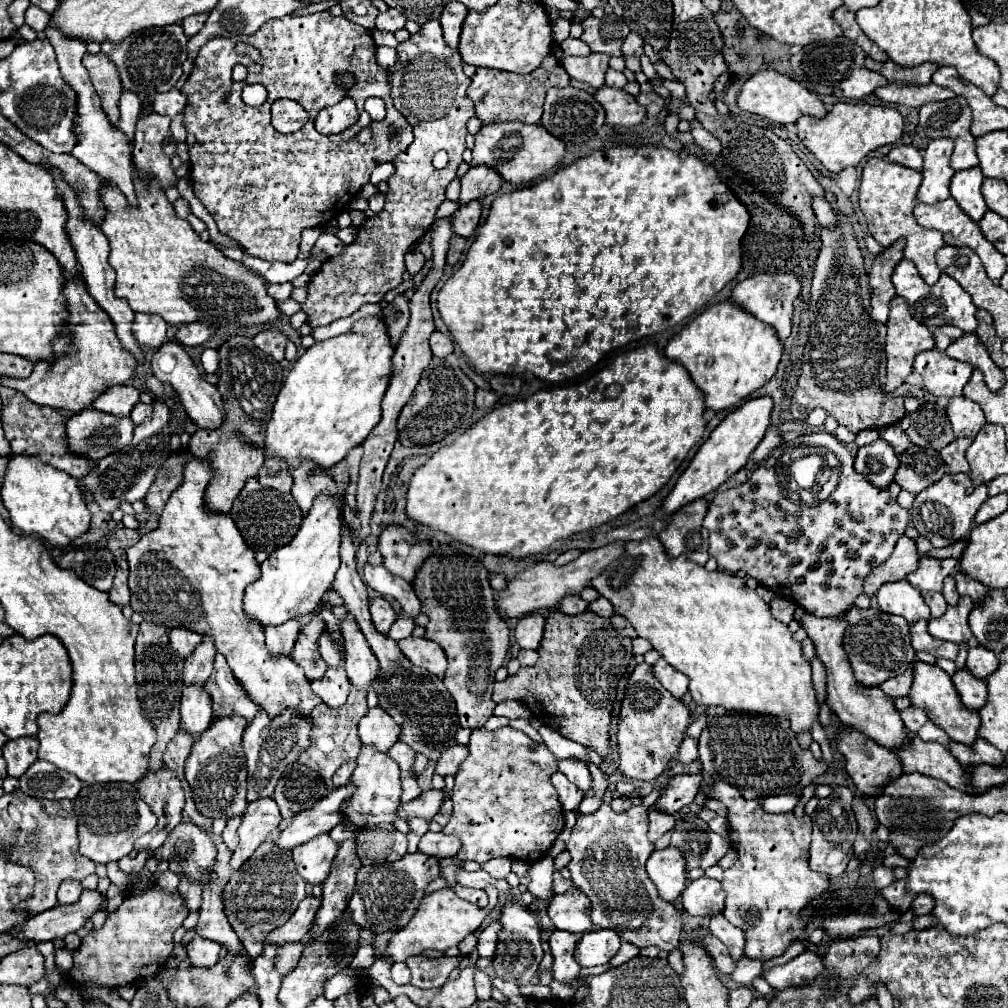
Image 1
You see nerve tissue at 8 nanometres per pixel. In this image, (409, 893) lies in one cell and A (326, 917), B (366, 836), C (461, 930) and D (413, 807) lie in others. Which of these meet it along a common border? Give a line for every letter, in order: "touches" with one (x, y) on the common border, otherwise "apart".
A: touches (352, 887)
B: touches (385, 862)
C: touches (413, 914)
D: apart

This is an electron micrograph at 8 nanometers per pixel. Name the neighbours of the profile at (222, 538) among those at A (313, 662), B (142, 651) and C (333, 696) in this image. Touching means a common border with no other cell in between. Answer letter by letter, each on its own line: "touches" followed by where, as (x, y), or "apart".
A: touches (300, 668)
B: touches (157, 623)
C: touches (316, 693)

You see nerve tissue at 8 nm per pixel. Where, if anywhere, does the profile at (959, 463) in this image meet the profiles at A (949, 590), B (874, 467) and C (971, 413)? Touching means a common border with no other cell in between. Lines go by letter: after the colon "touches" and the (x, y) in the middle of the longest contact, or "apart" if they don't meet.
A: apart
B: apart
C: touches (965, 437)

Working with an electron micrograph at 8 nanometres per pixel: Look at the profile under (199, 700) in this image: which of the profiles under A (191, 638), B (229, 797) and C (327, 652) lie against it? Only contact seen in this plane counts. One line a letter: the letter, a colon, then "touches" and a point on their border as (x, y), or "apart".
A: apart
B: touches (205, 730)
C: apart

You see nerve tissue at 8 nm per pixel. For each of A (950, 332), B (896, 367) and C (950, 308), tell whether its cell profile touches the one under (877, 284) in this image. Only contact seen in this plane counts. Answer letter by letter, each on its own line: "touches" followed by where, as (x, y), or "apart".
A: apart
B: touches (888, 308)
C: touches (891, 276)

